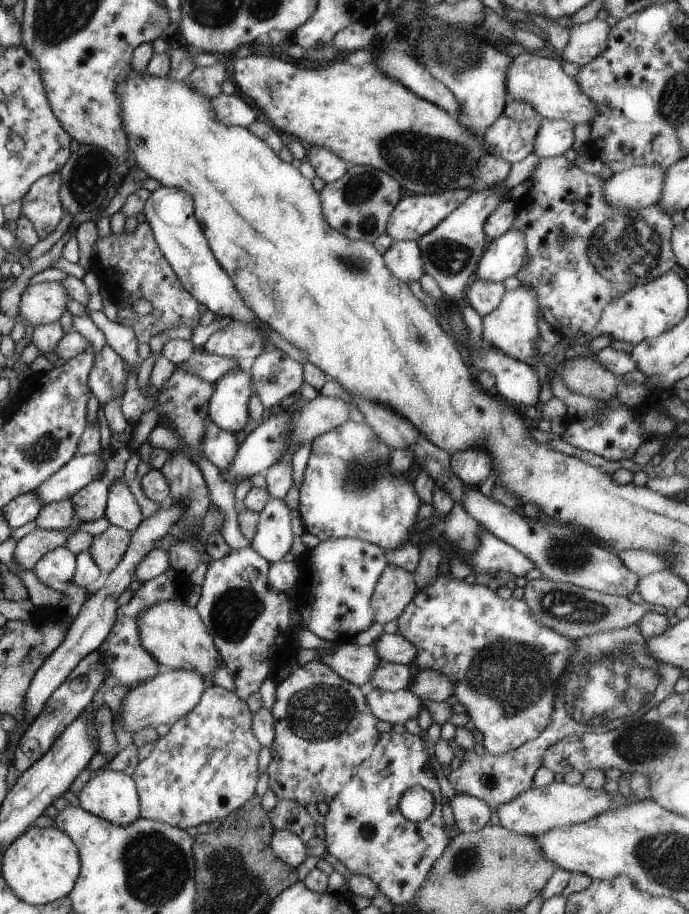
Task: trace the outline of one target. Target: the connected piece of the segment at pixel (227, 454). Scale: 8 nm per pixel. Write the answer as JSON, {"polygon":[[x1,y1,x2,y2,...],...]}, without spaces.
{"polygon":[[207,415,205,438,203,439,203,456,220,471,226,471,238,452,238,435,222,430]]}

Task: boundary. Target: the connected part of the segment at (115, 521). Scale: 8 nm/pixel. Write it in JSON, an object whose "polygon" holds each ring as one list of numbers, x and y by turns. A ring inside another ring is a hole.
{"polygon":[[124,477,118,482,114,481,109,487,105,517,111,525,132,533,144,518,141,506]]}

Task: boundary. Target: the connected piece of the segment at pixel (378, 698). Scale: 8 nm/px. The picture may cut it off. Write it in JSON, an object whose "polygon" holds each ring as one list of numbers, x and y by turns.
{"polygon":[[370,688,365,699,372,714,391,725,405,725,408,720,417,718,421,707,425,706,425,702,408,688,397,691]]}

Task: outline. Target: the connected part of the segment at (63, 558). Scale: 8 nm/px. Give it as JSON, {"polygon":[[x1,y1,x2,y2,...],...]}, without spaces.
{"polygon":[[58,547,44,556,35,564,36,576,47,586,53,579,58,582,71,582,77,565,77,556,66,547]]}

